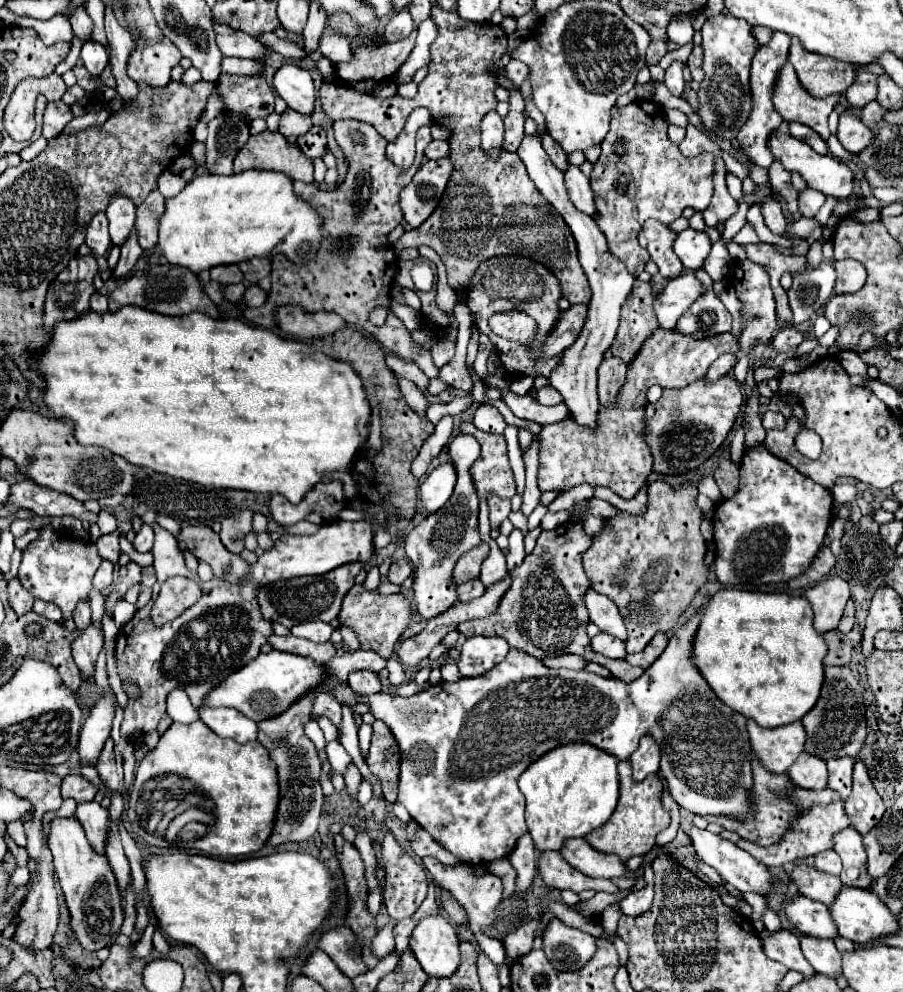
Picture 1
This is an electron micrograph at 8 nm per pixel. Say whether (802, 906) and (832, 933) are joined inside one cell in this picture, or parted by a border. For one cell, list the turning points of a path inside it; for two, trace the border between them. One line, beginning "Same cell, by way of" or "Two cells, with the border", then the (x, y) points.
Same cell, by way of (814, 927)

